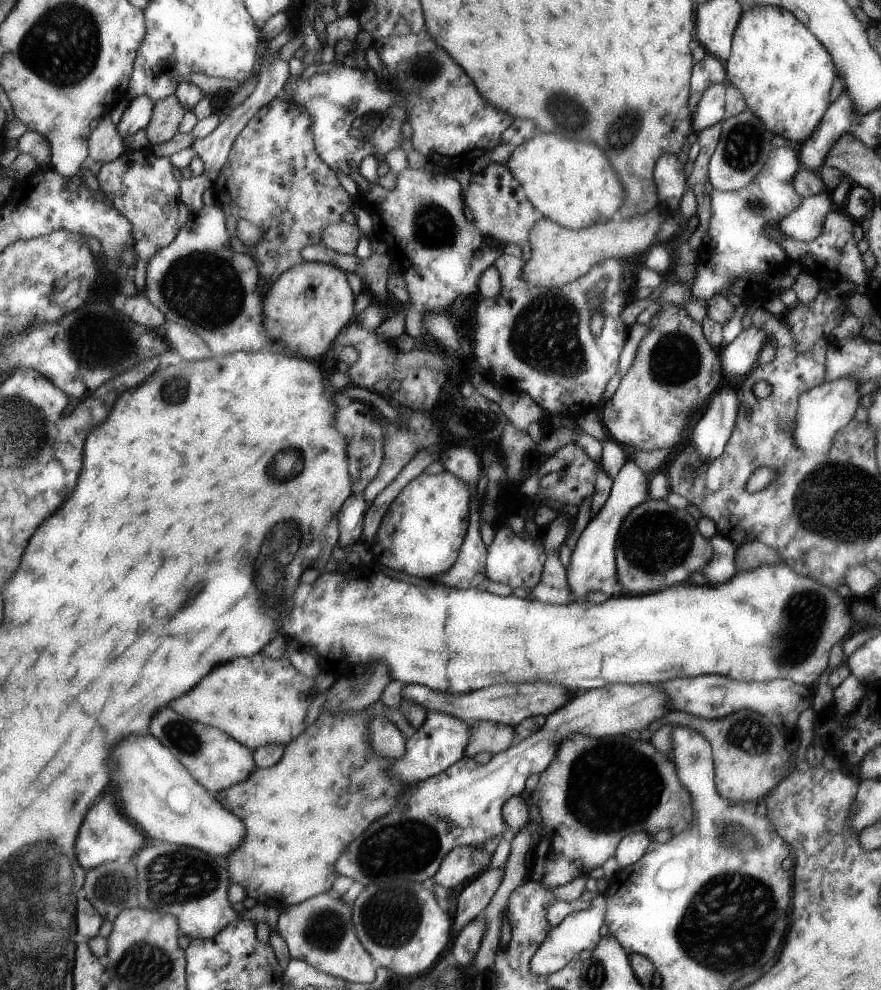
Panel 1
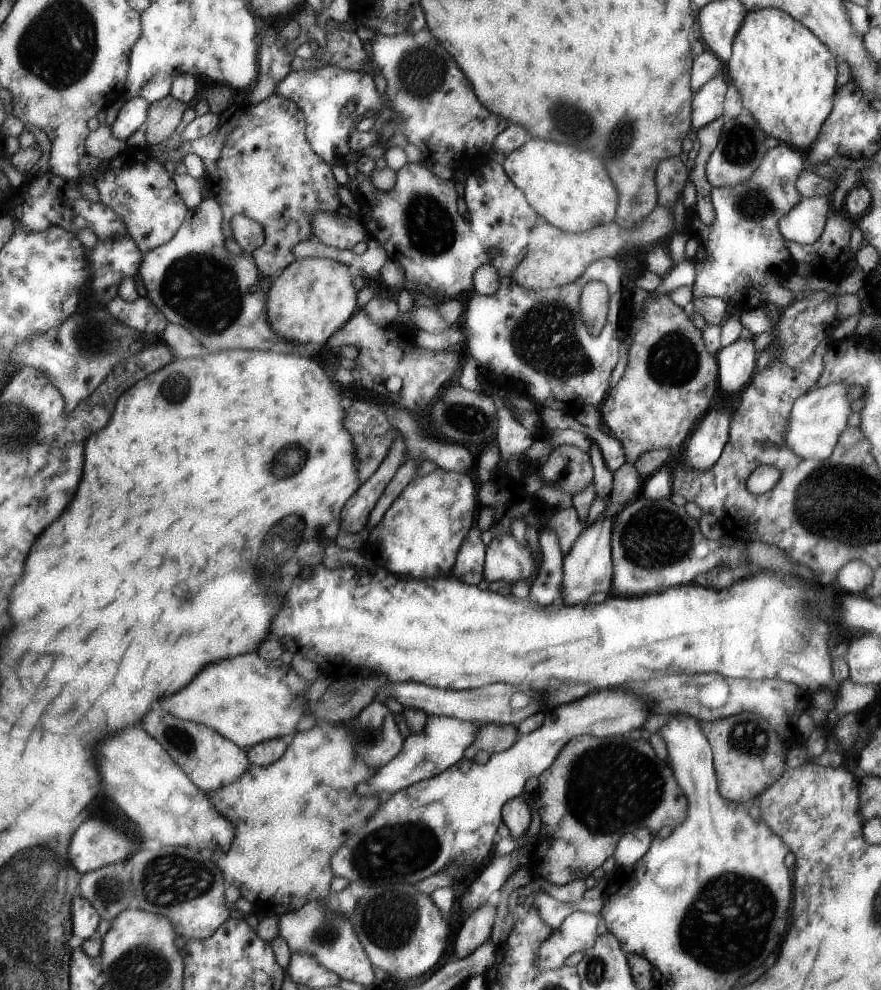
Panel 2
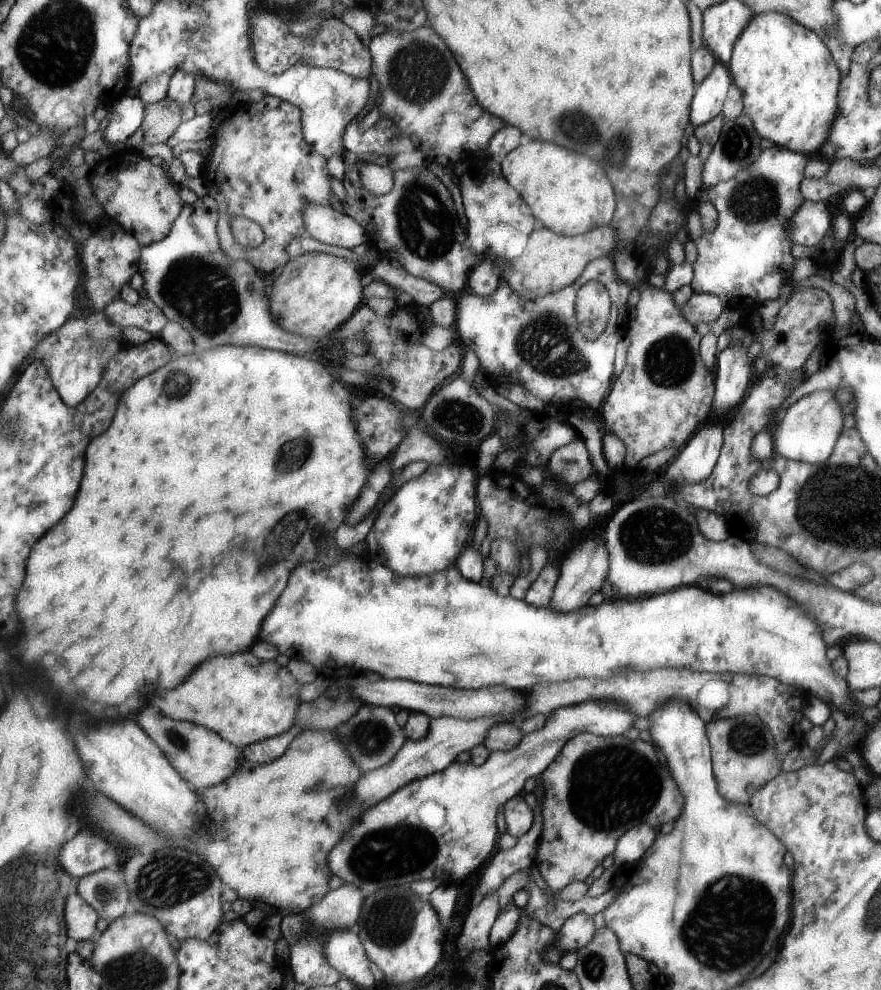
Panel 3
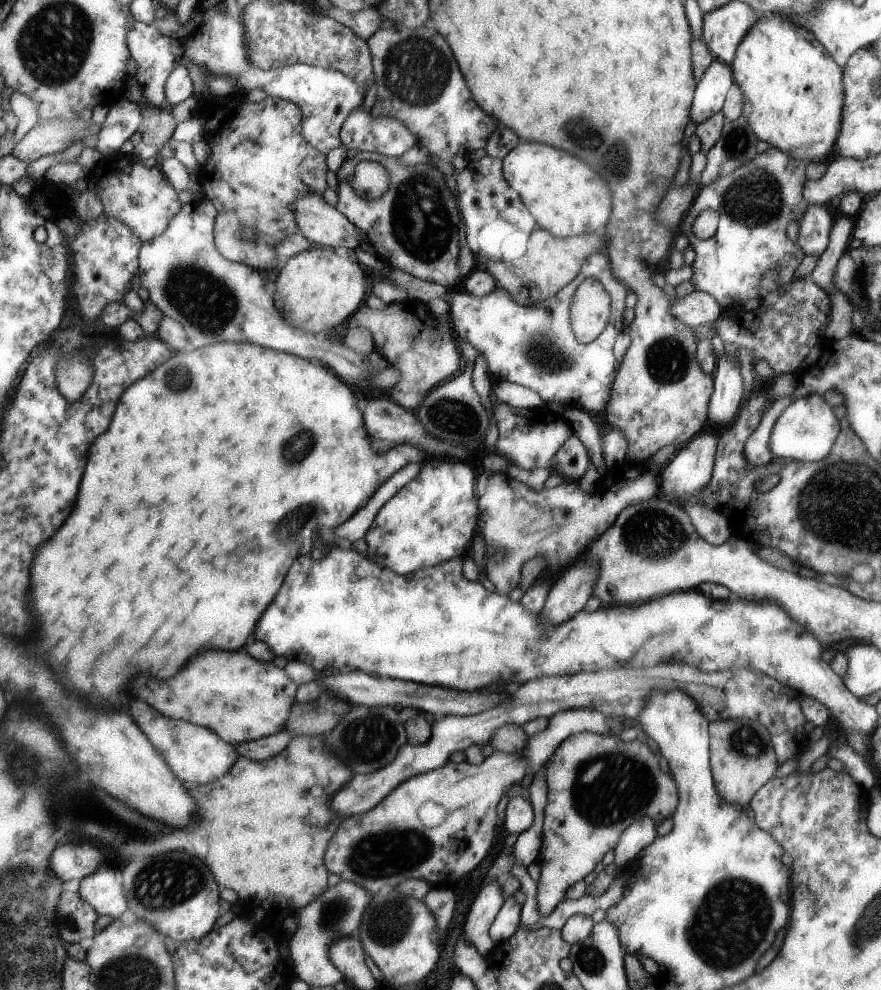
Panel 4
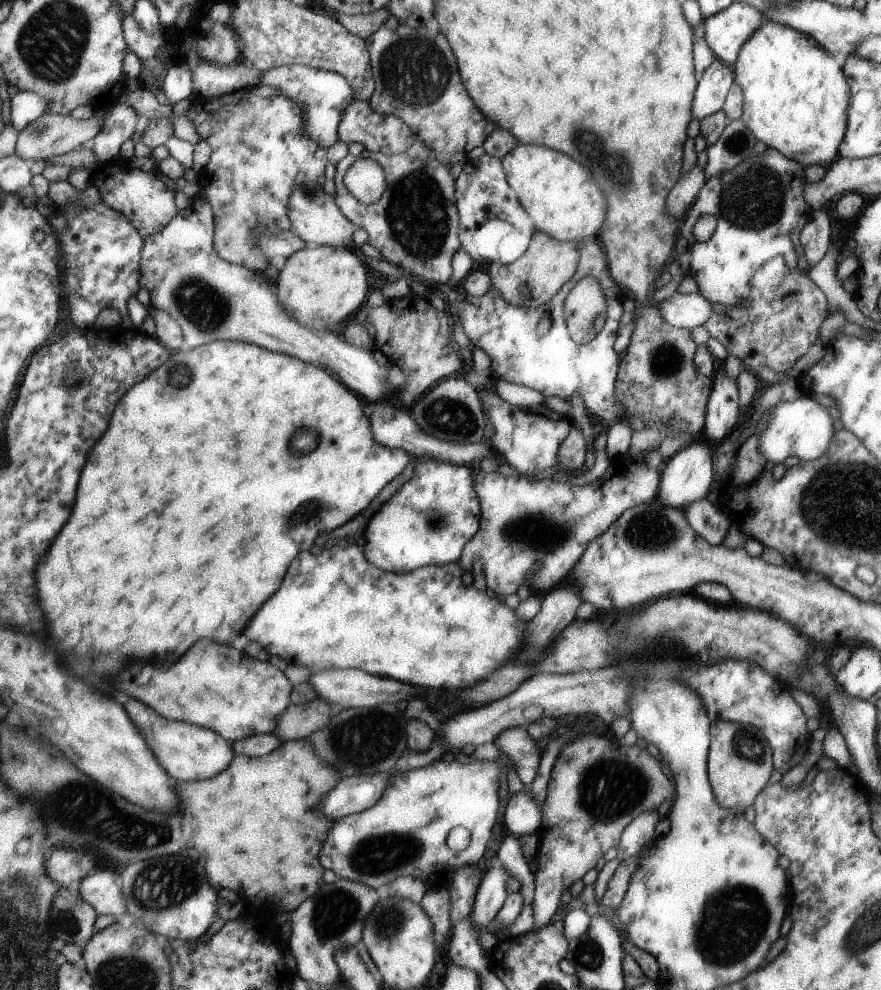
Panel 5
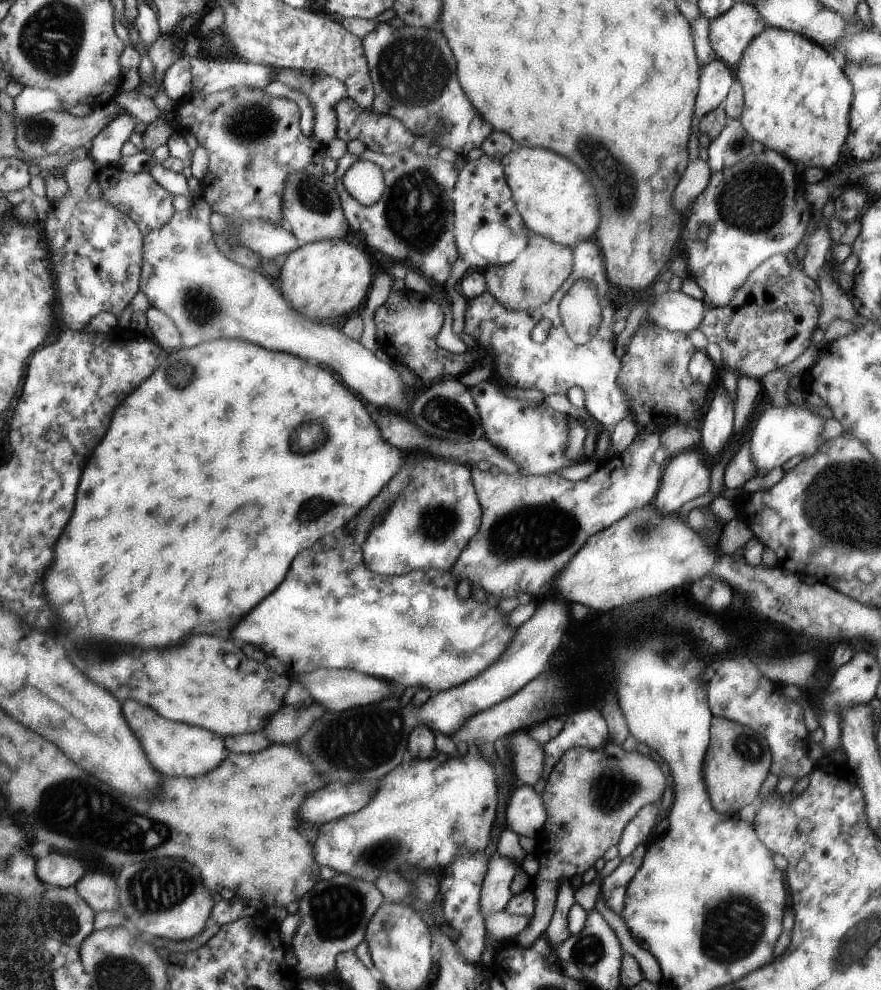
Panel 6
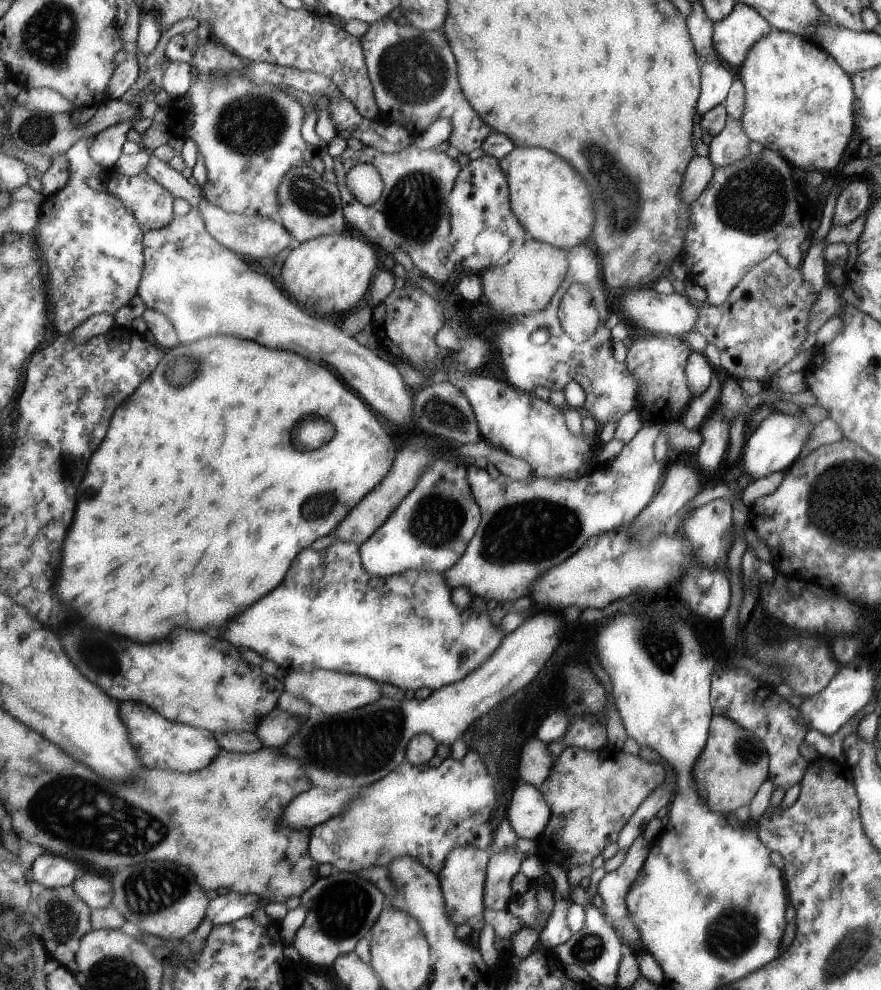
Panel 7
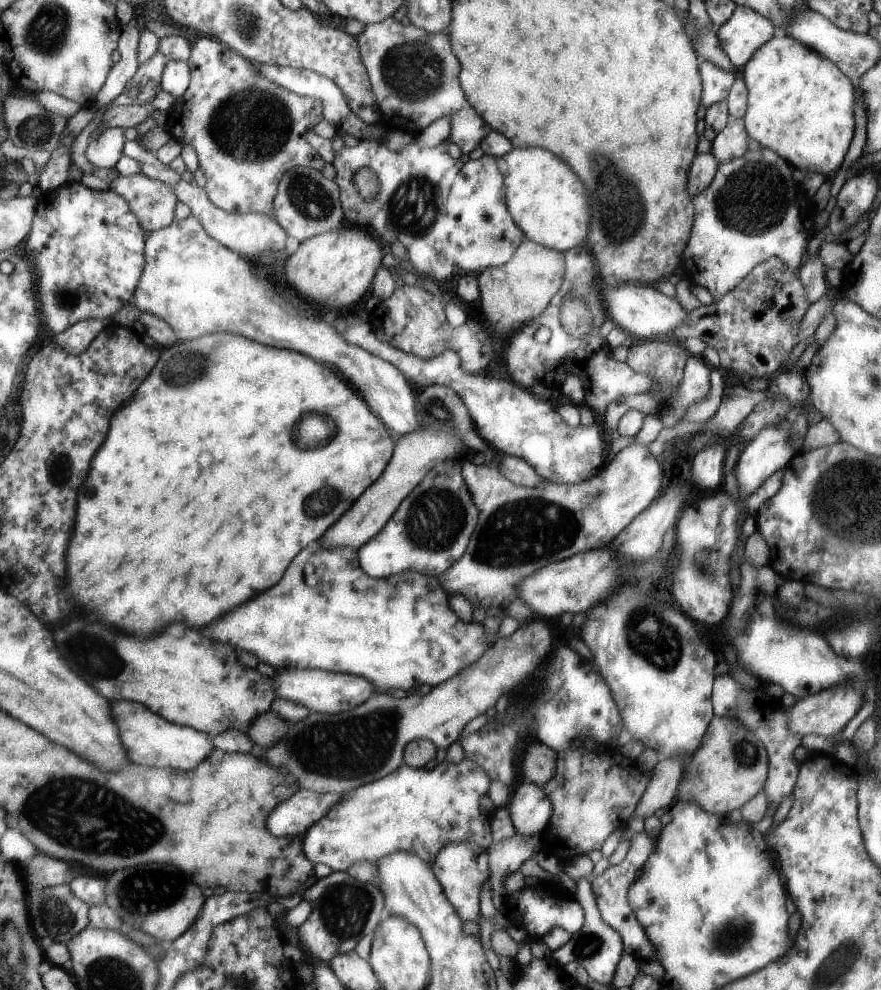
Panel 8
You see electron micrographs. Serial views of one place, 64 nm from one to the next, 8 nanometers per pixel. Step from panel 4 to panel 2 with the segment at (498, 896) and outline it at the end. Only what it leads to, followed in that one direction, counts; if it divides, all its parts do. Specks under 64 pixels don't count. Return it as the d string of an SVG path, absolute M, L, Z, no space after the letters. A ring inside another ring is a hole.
M494 900L482 904L478 910L469 913L455 939L455 959L470 956L480 944L490 939L496 923L496 913L497 906Z

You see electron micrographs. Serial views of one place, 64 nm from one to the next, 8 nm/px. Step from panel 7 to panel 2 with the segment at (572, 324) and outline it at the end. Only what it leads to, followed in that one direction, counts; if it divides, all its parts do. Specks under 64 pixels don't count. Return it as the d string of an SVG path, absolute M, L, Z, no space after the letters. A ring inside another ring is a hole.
M591 281L582 288L580 316L591 335L600 335L607 322L610 294L604 282Z

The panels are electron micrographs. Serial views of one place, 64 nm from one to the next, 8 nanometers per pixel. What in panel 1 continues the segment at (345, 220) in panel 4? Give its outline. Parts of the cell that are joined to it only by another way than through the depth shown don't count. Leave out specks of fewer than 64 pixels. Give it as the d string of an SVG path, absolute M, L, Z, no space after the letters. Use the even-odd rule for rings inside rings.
M338 220L325 229L321 243L341 254L354 254L363 235L358 224Z

